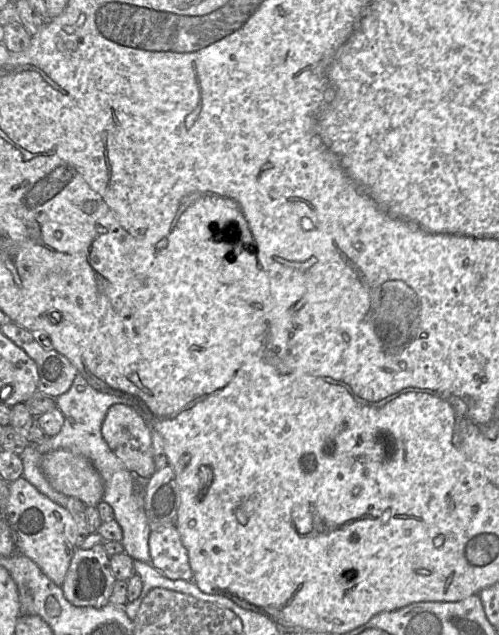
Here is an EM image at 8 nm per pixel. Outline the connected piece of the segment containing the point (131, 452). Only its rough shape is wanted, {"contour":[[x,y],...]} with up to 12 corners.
{"contour":[[112,405],[102,437],[125,467],[155,472],[148,419]]}

